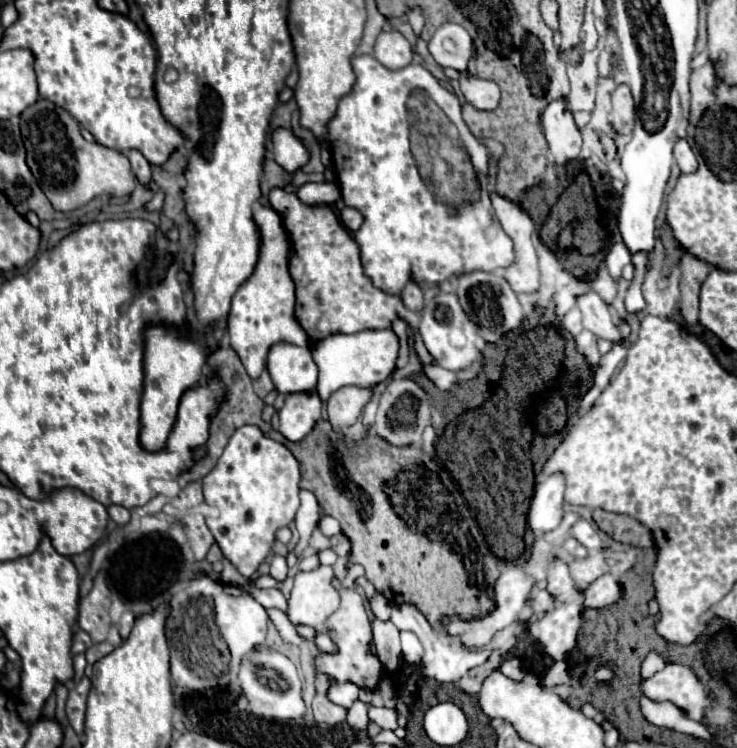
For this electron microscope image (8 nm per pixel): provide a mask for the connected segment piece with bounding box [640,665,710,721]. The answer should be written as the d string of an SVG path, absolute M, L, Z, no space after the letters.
M666 665L664 671L642 681L640 689L654 701L672 701L694 721L702 721L704 707L710 703L698 677L684 665Z

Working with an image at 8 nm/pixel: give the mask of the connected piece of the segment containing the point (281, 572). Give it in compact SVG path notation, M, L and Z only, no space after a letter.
M274 555L272 557L272 563L270 563L270 577L278 579L278 581L284 581L286 579L286 573L288 573L286 559L280 557L280 555Z

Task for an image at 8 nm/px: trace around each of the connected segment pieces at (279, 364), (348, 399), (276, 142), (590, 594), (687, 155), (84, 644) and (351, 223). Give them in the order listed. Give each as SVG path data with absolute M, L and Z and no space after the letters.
M274 343L268 351L266 369L280 393L298 393L316 389L318 367L308 347Z
M342 387L328 399L328 419L336 431L344 431L346 425L352 425L362 413L364 405L370 401L374 387Z
M284 127L272 131L272 155L274 161L290 175L302 169L310 159L310 151L304 145L304 141L298 139L292 133L292 129L284 129Z
M606 573L592 581L584 591L584 609L604 609L618 603L622 597L622 585L614 575Z
M678 139L676 145L674 145L674 157L676 157L676 163L680 167L682 173L694 173L698 169L698 161L688 145L686 139Z
M82 629L76 631L74 639L72 639L72 653L78 655L78 653L84 653L88 647L92 647L92 639L88 633L84 633Z
M344 207L344 209L340 211L340 219L342 219L342 223L344 223L350 231L358 231L358 227L362 225L362 215L360 215L360 211L356 211L356 209L352 209L352 207Z

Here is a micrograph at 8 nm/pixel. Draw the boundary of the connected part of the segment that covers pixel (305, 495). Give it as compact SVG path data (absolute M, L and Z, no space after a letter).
M302 491L300 493L300 509L296 513L296 529L300 533L300 543L288 555L288 567L292 567L298 561L300 553L308 547L308 539L310 539L312 531L316 529L318 521L320 521L320 507L318 507L316 497L310 491Z

